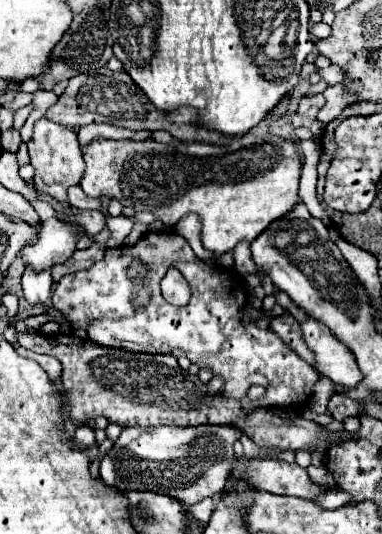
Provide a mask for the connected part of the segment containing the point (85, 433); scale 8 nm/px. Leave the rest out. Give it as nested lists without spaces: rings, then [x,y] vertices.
[[[80,425],[78,429],[76,429],[76,439],[74,439],[74,443],[80,447],[80,449],[88,449],[88,447],[92,447],[96,441],[94,441],[94,429],[90,429],[88,425]]]

